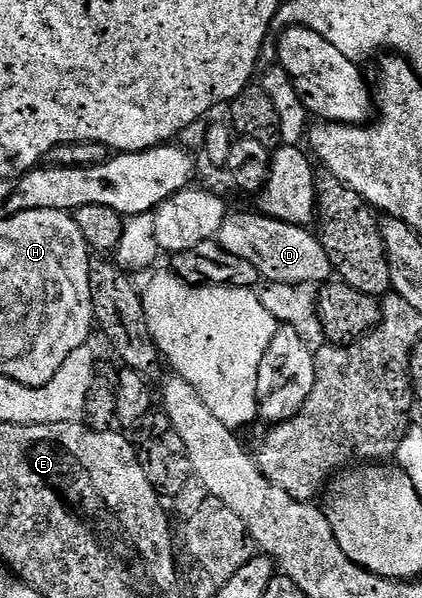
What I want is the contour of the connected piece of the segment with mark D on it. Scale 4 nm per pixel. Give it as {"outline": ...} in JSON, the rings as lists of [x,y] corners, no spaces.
{"outline":[[[258,210],[232,211],[225,218],[217,239],[222,248],[229,250],[229,254],[237,254],[237,258],[245,258],[245,262],[257,266],[264,281],[272,284],[319,286],[332,279],[333,269],[329,262],[329,254],[325,254],[318,235],[314,231],[307,231],[311,230],[297,224],[275,220]]]}

